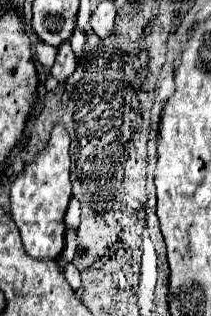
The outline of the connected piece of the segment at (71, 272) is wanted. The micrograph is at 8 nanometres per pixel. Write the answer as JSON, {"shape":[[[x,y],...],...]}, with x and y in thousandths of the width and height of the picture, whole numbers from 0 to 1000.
{"shape":[[[332,826],[322,839],[313,839],[313,889],[332,896],[332,908],[351,915],[351,921],[370,921],[379,915],[379,858],[351,845],[351,832]]]}

